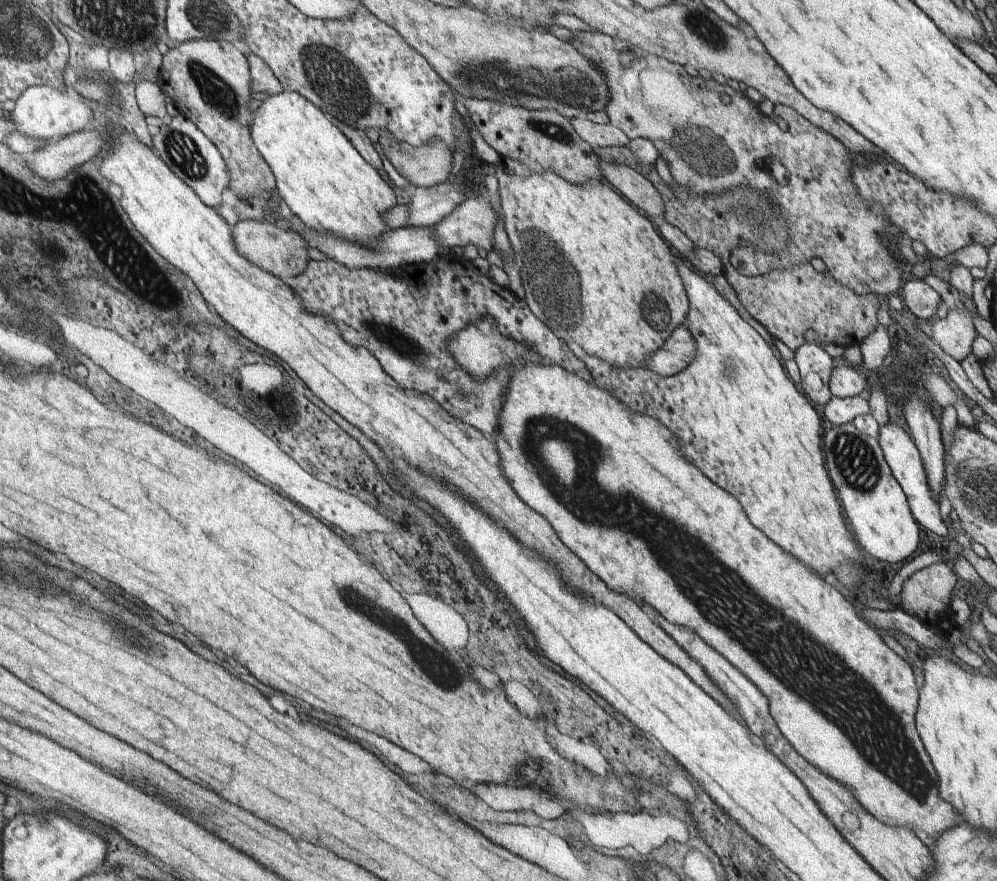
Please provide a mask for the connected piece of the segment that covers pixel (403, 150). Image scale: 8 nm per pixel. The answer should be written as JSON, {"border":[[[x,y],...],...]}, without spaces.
{"border":[[[389,130],[379,131],[379,143],[388,157],[403,177],[416,187],[434,187],[440,182],[446,181],[452,170],[452,150],[442,140],[436,137],[431,143],[414,145],[404,141],[399,141]]]}

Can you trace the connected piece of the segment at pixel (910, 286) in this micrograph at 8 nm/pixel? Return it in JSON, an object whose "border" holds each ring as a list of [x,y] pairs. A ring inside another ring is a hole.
{"border":[[[923,279],[908,281],[899,294],[905,307],[909,308],[912,314],[920,318],[928,319],[938,308],[941,297]]]}

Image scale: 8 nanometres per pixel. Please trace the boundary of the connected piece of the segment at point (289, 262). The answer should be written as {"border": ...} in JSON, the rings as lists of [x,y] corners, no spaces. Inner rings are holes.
{"border":[[[243,219],[233,226],[232,230],[237,249],[247,259],[256,263],[261,269],[266,270],[266,272],[280,277],[283,281],[297,277],[305,272],[306,264],[308,264],[309,259],[308,253],[306,253],[306,248],[309,245],[298,231],[290,229],[288,226],[282,225],[280,222],[268,221],[266,219]]]}

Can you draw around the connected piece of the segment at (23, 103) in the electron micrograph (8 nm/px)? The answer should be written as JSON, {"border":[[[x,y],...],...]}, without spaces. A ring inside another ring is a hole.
{"border":[[[38,85],[27,88],[17,98],[16,106],[6,114],[6,117],[14,122],[12,128],[21,135],[46,140],[53,136],[65,137],[72,132],[82,131],[92,122],[94,114],[89,100],[84,99],[80,94]]]}

